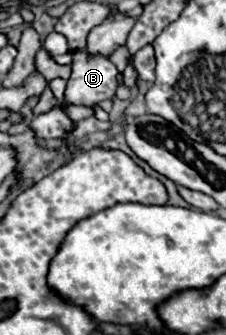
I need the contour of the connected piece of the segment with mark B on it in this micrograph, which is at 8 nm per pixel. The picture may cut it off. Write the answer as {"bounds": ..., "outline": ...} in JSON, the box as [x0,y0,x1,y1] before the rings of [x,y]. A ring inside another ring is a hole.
{"bounds":[64,50,118,104],"outline":[[[84,50],[74,52],[72,76],[68,80],[64,102],[66,104],[98,104],[100,100],[114,98],[118,86],[118,70],[104,56],[88,56]]]}

